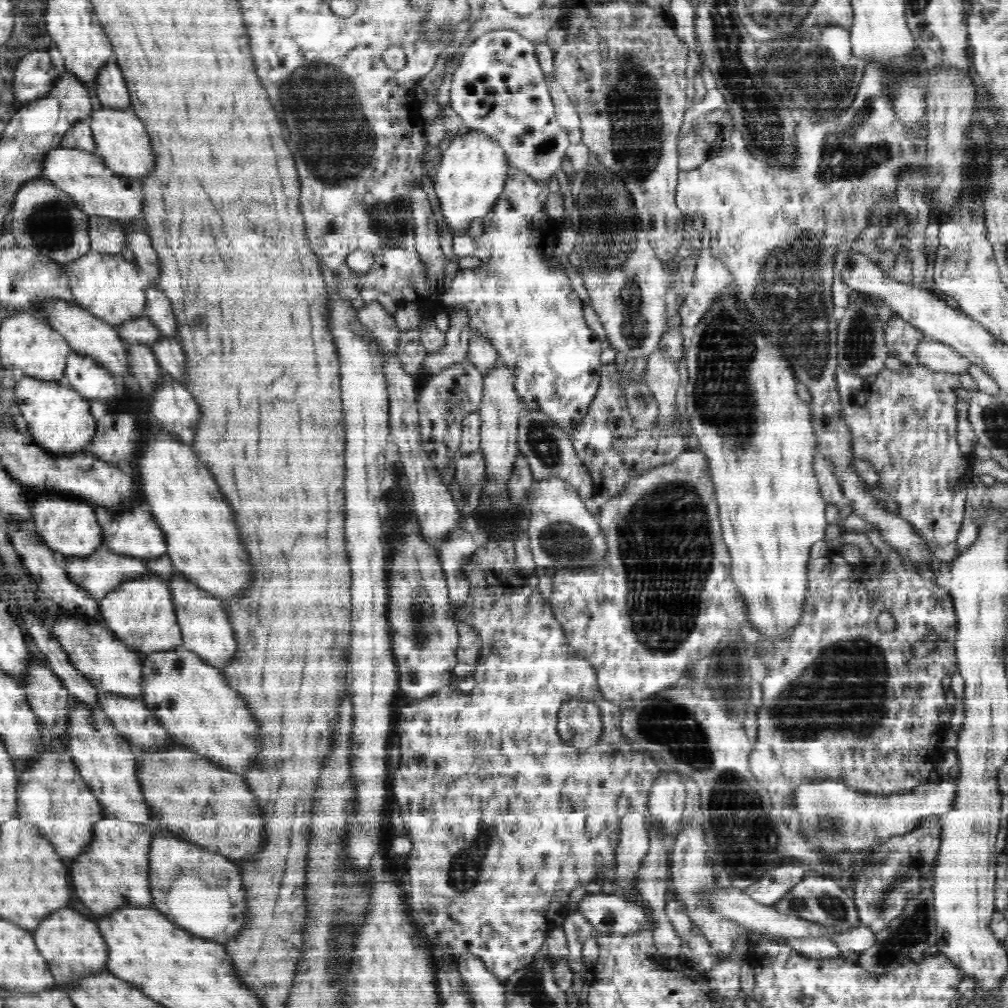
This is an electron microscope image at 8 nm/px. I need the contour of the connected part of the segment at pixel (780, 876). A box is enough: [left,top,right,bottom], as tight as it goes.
[744,860,805,906]

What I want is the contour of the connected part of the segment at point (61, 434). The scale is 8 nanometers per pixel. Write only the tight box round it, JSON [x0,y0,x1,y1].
[15,375,98,456]

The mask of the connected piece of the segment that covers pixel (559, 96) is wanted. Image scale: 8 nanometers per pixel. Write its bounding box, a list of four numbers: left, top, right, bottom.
[547,75,581,144]

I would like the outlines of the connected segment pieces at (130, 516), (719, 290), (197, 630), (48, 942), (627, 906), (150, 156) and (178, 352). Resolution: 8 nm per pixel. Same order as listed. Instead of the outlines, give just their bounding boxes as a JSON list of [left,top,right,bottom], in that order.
[[103,509,167,559],[679,248,732,327],[168,571,238,670],[31,910,106,990],[578,893,653,934],[90,105,154,178],[151,337,186,380]]

